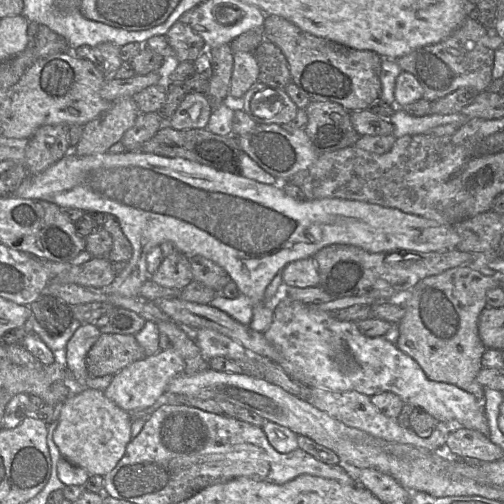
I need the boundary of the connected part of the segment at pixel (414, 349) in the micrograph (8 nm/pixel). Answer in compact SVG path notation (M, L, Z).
M466 265L448 269L438 275L432 275L419 281L402 299L405 314L398 325L399 337L396 346L414 359L429 380L451 384L464 390L484 406L484 390L477 380L477 374L483 368L481 357L486 351L478 334L478 318L486 308L486 293L499 287L502 277L485 276Z

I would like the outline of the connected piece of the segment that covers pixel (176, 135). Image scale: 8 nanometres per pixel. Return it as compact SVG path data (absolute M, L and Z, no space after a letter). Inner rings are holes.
M165 124L140 148L146 153L172 158L184 158L204 164L216 170L240 174L240 154L242 152L237 137L233 134L222 136L214 134L207 128L177 130Z

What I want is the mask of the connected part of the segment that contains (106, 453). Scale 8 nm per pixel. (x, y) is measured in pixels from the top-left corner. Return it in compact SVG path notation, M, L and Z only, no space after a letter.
M87 388L72 393L61 405L58 425L53 435L60 454L71 464L84 468L90 475L105 476L124 456L131 441L131 413L117 406L104 395L104 391Z

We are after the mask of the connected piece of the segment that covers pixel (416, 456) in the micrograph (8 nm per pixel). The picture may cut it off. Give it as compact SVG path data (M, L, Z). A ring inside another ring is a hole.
M208 367L194 375L184 373L177 375L171 379L166 391L200 399L230 402L236 407L254 412L267 421L286 427L297 435L306 436L317 444L331 449L338 455L340 465L376 469L392 476L410 492L424 492L434 497L481 496L486 498L489 496L488 485L479 484L471 479L453 480L444 475L445 460L459 458L453 458L444 452L430 452L410 444L387 441L360 429L349 427L315 408L308 401L287 393L261 377L244 372L240 374L219 372Z

